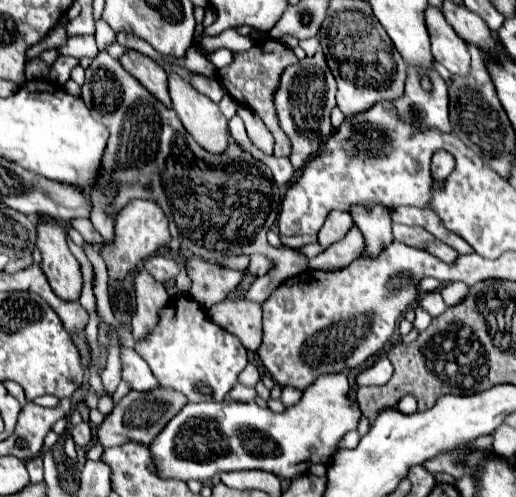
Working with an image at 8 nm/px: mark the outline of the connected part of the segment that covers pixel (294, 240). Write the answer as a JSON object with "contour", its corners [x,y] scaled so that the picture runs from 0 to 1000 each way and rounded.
{"contour":[[[545,475],[545,487],[568,499],[583,499],[599,487],[614,487],[614,475]]]}

